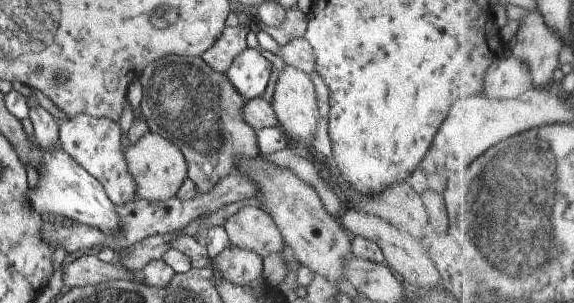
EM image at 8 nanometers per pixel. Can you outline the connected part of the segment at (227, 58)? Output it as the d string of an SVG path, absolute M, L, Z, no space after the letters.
M239 25L225 27L219 38L201 56L210 69L218 73L224 73L228 66L238 57L238 54L245 50L245 34L248 29L242 29Z

